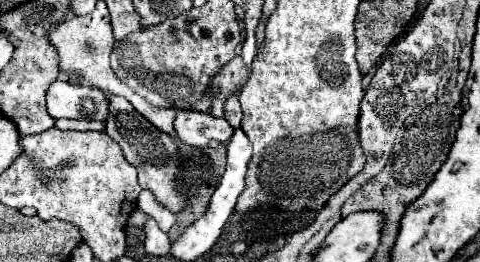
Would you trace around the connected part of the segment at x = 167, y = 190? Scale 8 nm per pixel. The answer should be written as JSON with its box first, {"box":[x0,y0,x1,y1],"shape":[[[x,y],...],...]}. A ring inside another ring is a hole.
{"box":[105,95,187,213],"shape":[[[107,95],[107,101],[109,101],[109,115],[105,121],[105,127],[107,127],[105,131],[111,139],[119,143],[119,147],[125,153],[125,159],[137,167],[139,185],[143,189],[153,191],[155,199],[161,205],[165,205],[169,211],[179,213],[187,205],[187,199],[177,191],[177,185],[175,185],[175,171],[179,167],[175,139],[151,127],[151,123],[147,123],[147,119],[143,119],[143,115],[139,115],[131,107],[131,103],[127,103],[127,99],[117,95]]]}

